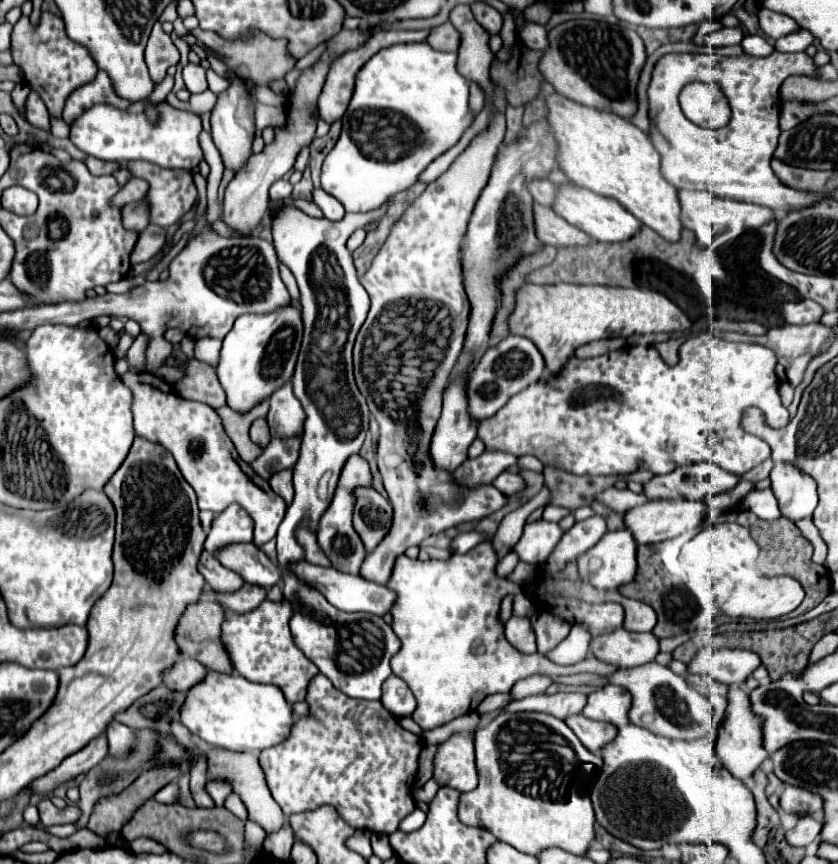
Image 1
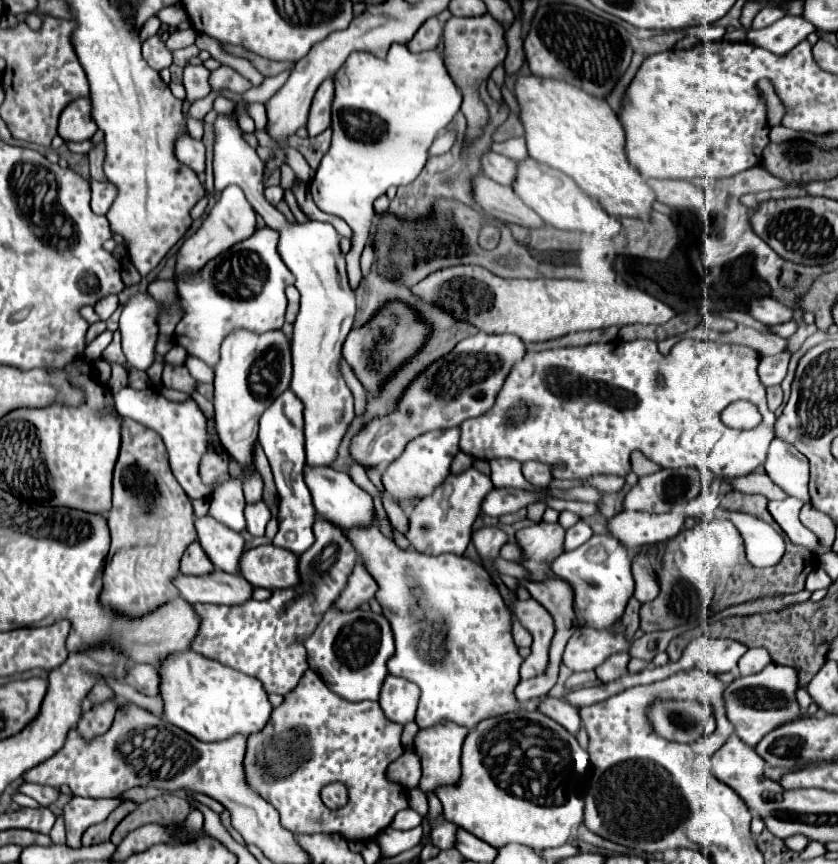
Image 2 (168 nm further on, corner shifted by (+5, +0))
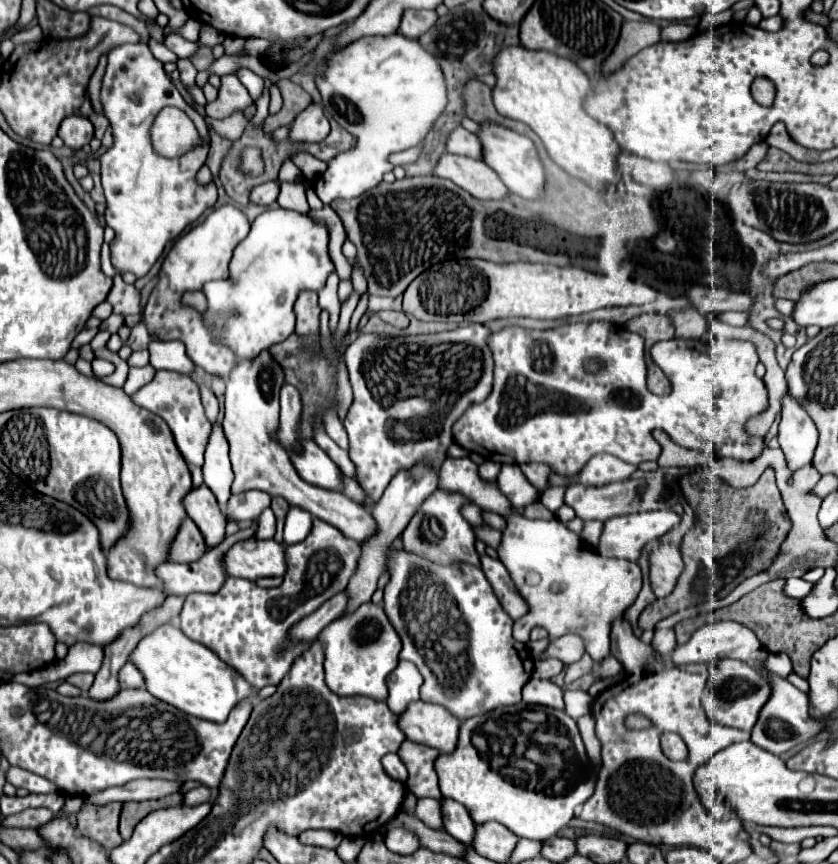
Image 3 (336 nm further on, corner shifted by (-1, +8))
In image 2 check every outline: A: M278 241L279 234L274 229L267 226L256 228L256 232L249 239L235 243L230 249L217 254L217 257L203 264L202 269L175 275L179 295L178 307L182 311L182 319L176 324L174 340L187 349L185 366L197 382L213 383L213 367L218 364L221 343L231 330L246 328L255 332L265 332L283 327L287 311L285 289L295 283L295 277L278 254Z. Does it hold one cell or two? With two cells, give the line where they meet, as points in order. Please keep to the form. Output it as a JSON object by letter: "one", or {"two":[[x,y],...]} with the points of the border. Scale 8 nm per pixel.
{"A":{"two":[[187,354],[195,354],[212,368]]}}

